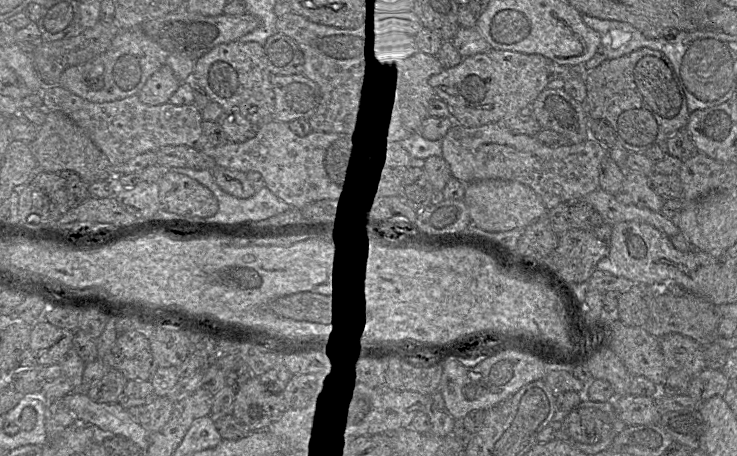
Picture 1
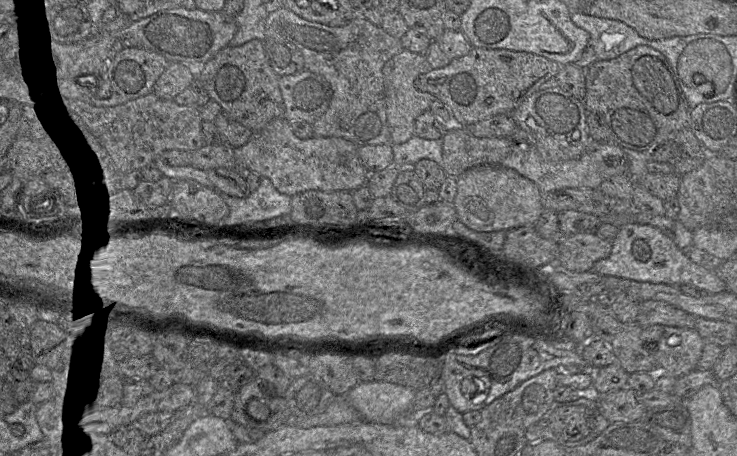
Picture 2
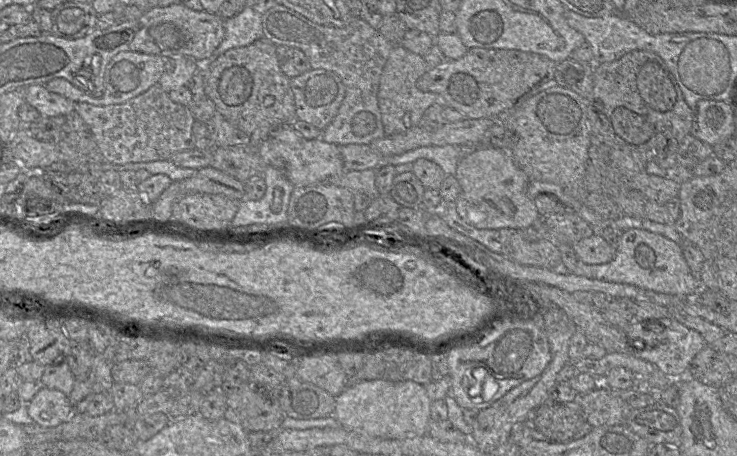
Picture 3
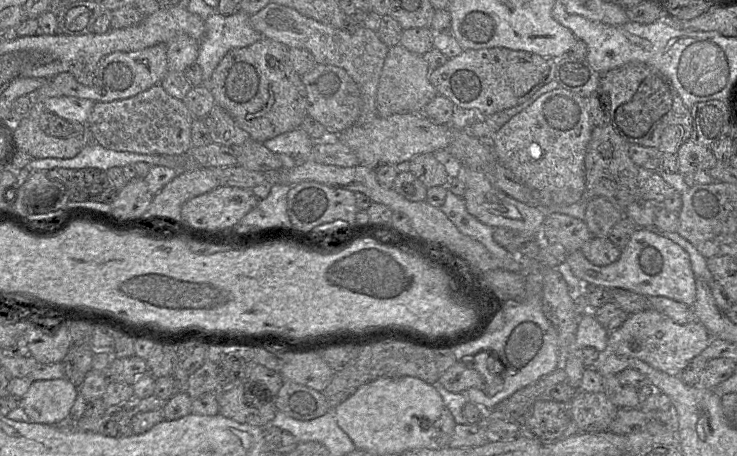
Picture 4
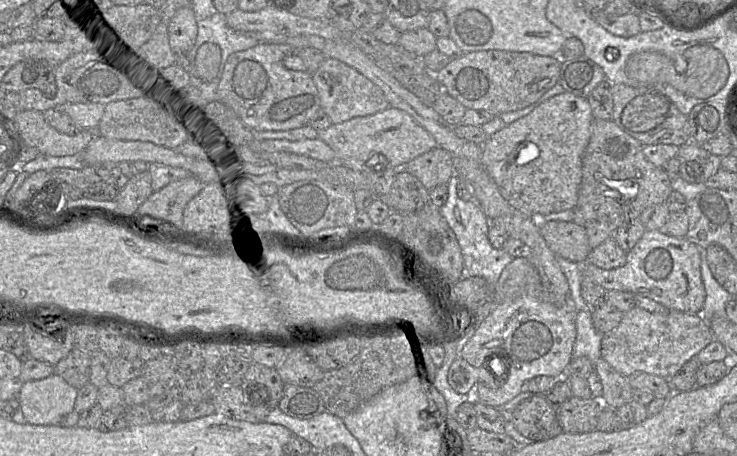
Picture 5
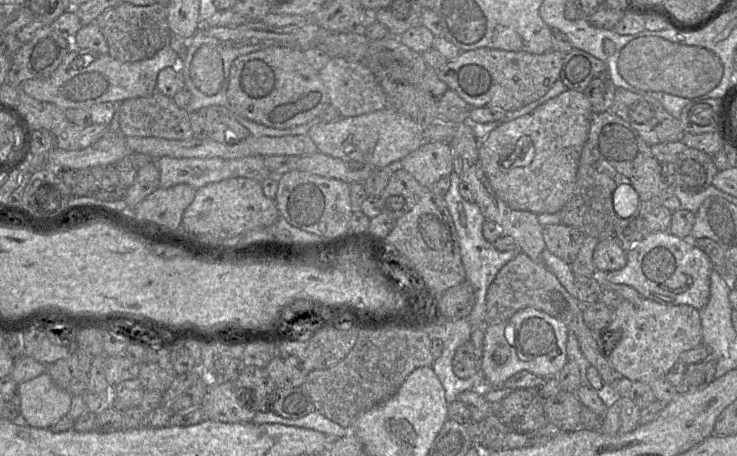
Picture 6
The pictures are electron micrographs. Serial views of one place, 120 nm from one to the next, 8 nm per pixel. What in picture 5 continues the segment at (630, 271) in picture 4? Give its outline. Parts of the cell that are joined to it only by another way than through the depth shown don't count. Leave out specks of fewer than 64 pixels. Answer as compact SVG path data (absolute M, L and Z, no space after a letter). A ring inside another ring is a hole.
M646 230L633 249L627 253L624 266L615 269L602 269L589 262L582 264L583 277L601 285L605 290L618 290L648 297L668 309L685 313L700 313L705 302L705 288L701 278L700 247L685 237L669 235L664 230Z

